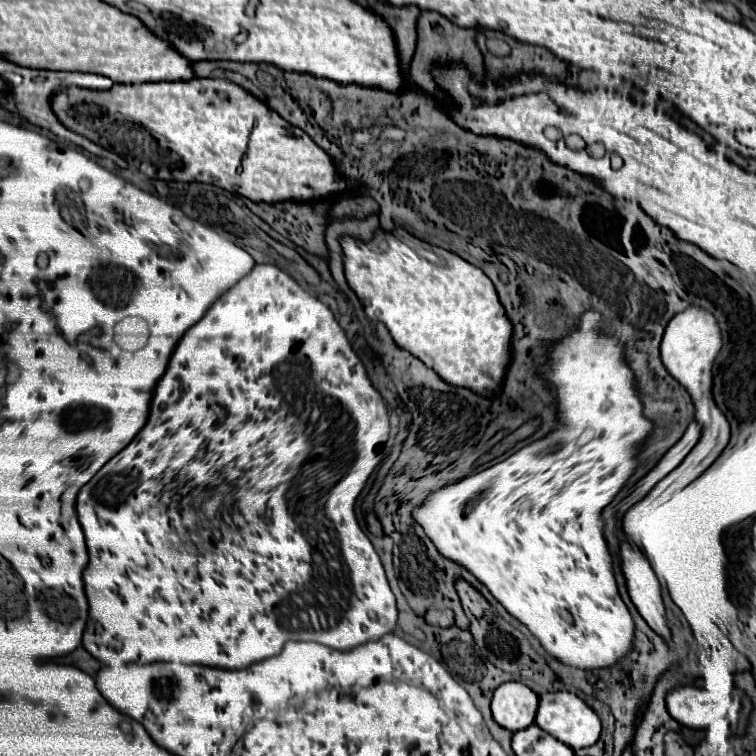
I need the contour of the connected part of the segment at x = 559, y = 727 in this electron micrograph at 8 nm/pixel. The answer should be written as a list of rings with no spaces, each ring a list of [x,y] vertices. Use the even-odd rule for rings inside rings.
[[[570,691],[540,695],[540,703],[538,703],[538,711],[536,711],[536,725],[540,729],[544,729],[546,733],[550,733],[552,737],[556,737],[558,741],[572,747],[574,751],[594,745],[598,741],[600,729],[602,729],[598,715],[578,695],[574,695]]]

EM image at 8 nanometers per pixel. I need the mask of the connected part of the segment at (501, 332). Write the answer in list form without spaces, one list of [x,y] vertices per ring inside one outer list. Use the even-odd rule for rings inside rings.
[[[376,229],[370,241],[344,235],[342,253],[348,285],[358,295],[366,317],[372,319],[374,315],[374,319],[382,321],[402,349],[420,357],[424,365],[440,373],[446,383],[468,387],[476,393],[486,393],[490,389],[490,395],[500,389],[506,365],[510,361],[512,325],[504,317],[504,307],[496,297],[496,289],[482,269],[464,261],[456,253],[416,239],[404,229]]]

